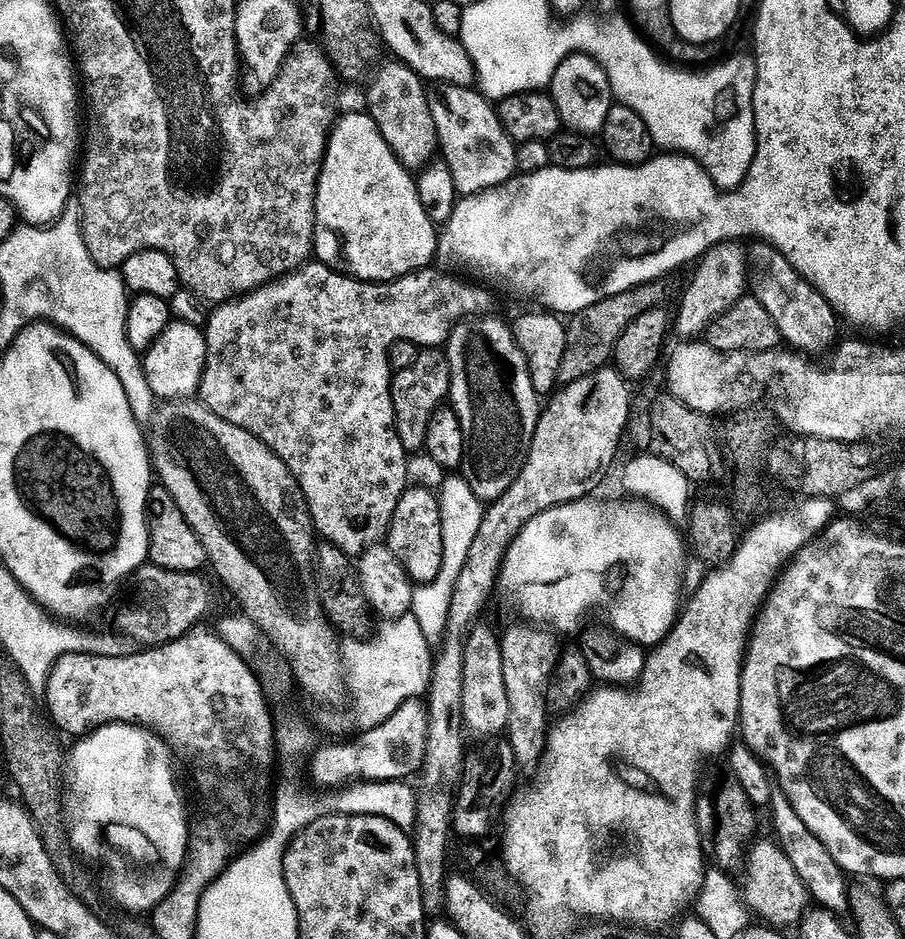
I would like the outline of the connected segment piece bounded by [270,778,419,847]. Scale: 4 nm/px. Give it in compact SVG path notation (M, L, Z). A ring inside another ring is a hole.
M286 778L281 788L279 785L273 799L273 821L270 828L280 828L280 824L292 824L292 828L288 828L290 840L284 840L284 845L287 847L314 822L328 816L380 817L410 834L415 831L418 822L419 799L417 791L415 789L413 791L410 787L412 786L405 781L394 783L357 781L335 790L321 791L322 794L314 794L303 790L298 781Z

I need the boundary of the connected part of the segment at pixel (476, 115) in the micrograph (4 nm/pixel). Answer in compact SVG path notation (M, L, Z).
M447 85L443 91L444 102L453 118L446 122L448 132L439 133L438 145L442 148L442 158L453 176L457 193L461 197L475 196L513 179L517 175L517 145L502 127L497 109L489 106L473 87Z

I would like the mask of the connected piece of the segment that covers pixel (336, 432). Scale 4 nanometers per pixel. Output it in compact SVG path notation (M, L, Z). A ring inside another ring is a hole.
M309 262L291 276L285 276L282 280L256 289L255 292L249 292L247 296L221 304L213 312L216 313L209 318L208 324L206 323L208 357L198 400L213 412L211 415L215 419L240 427L259 438L291 470L293 478L304 492L305 502L312 516L313 529L323 539L325 536L331 547L340 549L349 558L359 558L369 548L377 547L385 539L394 518L394 510L398 510L398 502L410 487L410 456L396 436L396 415L392 401L394 369L388 360L388 352L398 342L413 344L415 340L432 340L432 276L420 276L417 272L411 272L409 276L389 280L387 284L369 284L367 280L353 280L351 276L341 274L329 265Z

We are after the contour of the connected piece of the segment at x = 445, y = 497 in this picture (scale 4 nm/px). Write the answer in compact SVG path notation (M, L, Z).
M450 474L442 484L438 499L442 518L442 569L434 582L421 585L413 591L411 614L418 622L421 632L432 648L443 645L443 635L448 626L450 604L453 602L454 588L458 577L469 558L470 548L474 544L481 522L484 521L486 508L464 479L463 475Z

